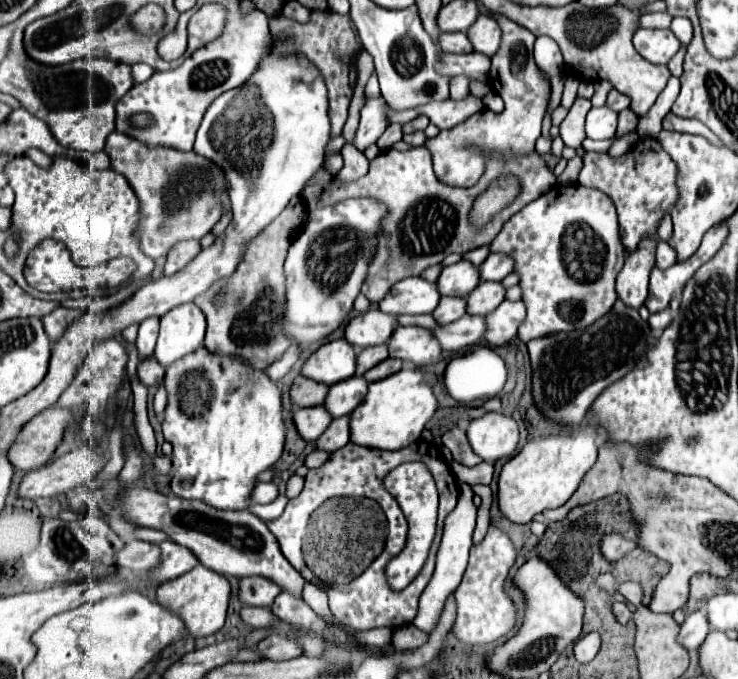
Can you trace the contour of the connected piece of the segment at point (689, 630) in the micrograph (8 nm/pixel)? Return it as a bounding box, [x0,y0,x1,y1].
[679,611,709,651]

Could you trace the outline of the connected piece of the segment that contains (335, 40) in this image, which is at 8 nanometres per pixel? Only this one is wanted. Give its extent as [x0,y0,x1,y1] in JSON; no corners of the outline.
[271,11,363,135]

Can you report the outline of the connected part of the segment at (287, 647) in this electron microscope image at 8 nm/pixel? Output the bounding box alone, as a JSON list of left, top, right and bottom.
[255,633,301,661]

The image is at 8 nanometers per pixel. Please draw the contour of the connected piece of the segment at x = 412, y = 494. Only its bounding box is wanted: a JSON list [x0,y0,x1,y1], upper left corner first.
[385,463,437,589]

